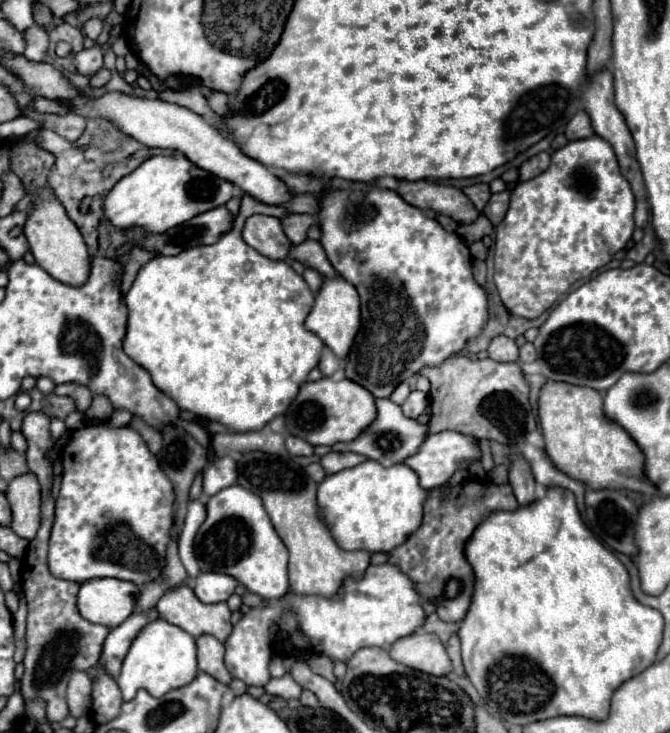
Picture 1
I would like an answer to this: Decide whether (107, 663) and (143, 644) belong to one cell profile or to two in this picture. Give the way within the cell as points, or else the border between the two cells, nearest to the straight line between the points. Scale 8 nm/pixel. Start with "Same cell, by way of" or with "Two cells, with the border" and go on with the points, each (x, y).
Two cells, with the border (116, 680), (120, 676), (125, 656), (128, 654), (130, 645), (136, 638), (137, 632), (140, 632), (140, 629), (146, 623), (158, 618)

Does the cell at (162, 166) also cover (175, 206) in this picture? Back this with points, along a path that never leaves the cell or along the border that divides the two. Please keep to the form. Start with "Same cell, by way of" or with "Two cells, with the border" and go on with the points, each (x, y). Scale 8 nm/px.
Same cell, by way of (171, 194), (177, 204)

